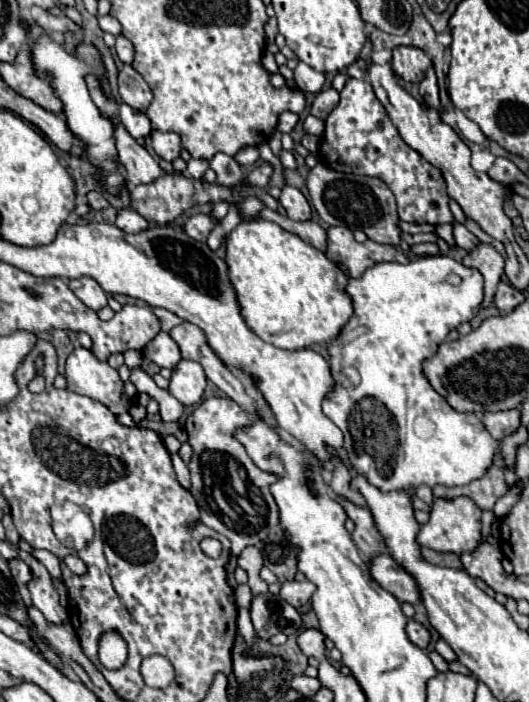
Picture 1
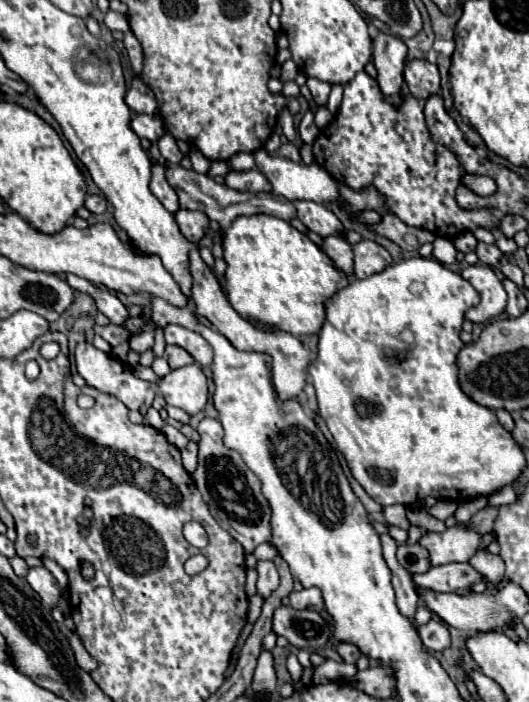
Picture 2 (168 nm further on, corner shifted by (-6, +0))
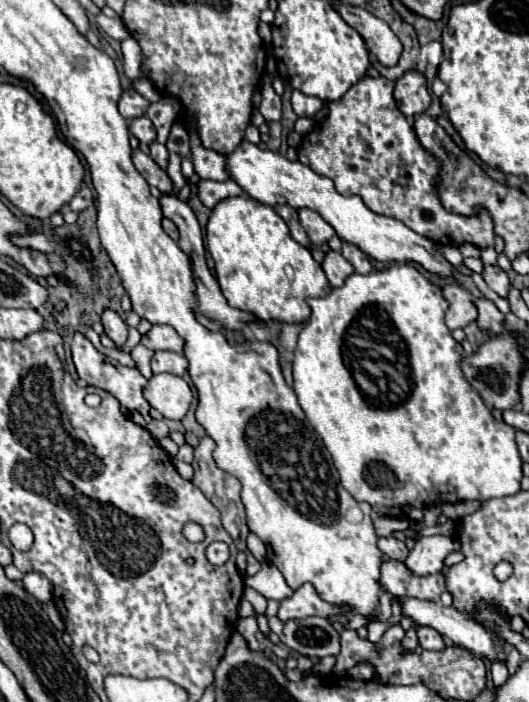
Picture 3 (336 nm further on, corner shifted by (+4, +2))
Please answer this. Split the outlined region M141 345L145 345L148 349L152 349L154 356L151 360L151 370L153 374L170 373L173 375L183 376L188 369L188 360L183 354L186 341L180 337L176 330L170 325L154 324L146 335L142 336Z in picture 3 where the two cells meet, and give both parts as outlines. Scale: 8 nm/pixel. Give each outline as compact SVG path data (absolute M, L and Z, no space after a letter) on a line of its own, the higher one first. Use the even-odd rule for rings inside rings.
M154 324L146 335L142 336L141 345L152 351L167 350L183 354L186 341L170 325Z
M158 350L154 352L151 360L153 374L170 373L183 376L188 369L188 360L181 353L174 351Z

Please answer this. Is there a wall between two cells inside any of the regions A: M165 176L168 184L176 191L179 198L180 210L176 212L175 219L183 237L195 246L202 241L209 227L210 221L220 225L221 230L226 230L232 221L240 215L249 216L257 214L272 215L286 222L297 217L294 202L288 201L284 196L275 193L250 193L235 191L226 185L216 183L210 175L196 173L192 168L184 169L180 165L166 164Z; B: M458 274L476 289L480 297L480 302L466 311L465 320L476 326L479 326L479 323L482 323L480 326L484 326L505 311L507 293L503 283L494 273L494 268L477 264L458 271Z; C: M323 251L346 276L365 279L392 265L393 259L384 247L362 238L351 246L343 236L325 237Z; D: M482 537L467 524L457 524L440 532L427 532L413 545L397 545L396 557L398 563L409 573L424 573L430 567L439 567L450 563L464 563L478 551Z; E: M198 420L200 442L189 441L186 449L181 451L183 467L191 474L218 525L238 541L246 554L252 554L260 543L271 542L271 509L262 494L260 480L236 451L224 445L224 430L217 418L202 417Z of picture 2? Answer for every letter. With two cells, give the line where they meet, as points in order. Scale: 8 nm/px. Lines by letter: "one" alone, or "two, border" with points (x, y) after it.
A: two, border (180, 209), (197, 209), (211, 220)
B: one
C: two, border (352, 246), (352, 261), (352, 276)
D: two, border (418, 544), (421, 544), (427, 550), (431, 566)
E: two, border (199, 444), (196, 466), (190, 473)

